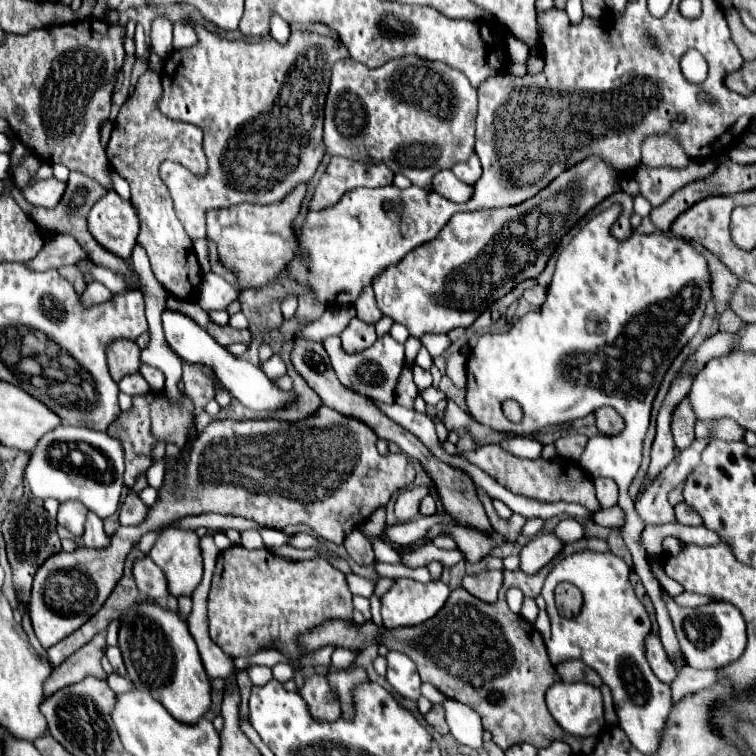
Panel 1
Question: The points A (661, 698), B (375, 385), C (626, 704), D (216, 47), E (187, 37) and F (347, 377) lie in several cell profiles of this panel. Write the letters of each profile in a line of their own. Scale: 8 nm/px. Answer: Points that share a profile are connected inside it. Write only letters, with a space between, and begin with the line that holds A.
A C
B F
D
E

